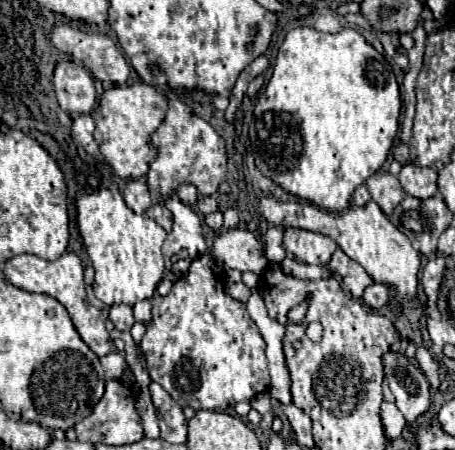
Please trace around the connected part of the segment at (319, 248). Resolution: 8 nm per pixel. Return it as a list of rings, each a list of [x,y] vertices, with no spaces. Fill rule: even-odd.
[[[285,229],[283,247],[289,251],[297,261],[309,265],[325,265],[331,261],[333,253],[337,251],[337,243],[321,233],[305,231],[305,229]]]

